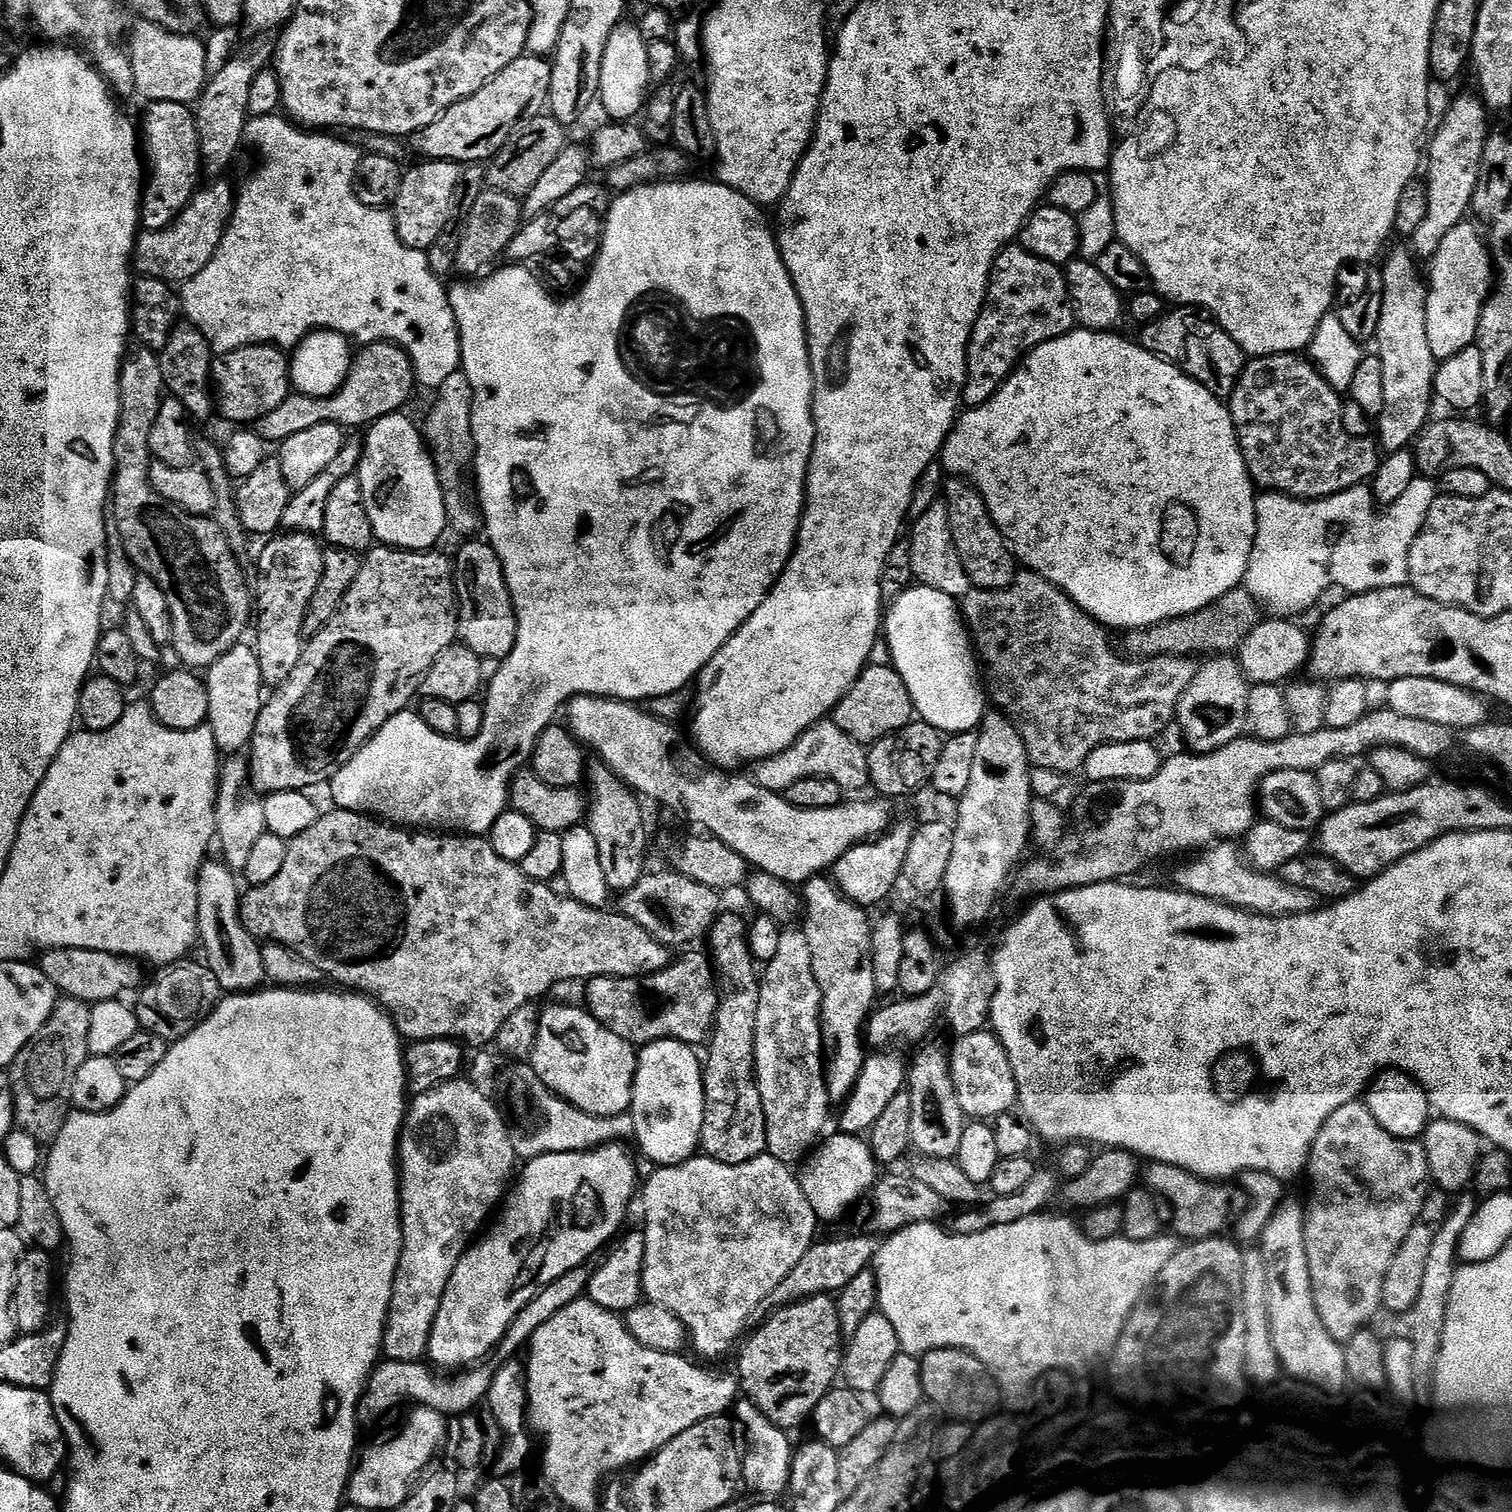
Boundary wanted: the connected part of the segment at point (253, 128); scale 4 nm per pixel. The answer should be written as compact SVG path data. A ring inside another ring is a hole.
M280 114L249 119L248 125L244 128L244 139L260 151L260 169L245 182L244 189L242 187L239 189L232 221L228 223L226 234L218 250L214 250L214 258L210 258L206 270L202 270L202 274L190 278L190 282L182 285L178 300L182 305L183 315L184 312L188 315L187 323L208 339L208 345L216 354L248 348L251 344L270 344L281 350L292 350L301 340L305 340L311 332L317 330L336 332L337 335L347 337L349 341L360 346L396 344L412 359L416 384L419 387L439 390L446 382L446 378L450 378L450 374L454 374L462 364L460 330L456 327L452 307L448 305L447 291L443 287L440 289L441 281L430 270L427 252L414 252L400 241L391 211L367 208L360 204L359 198L356 197L356 169L360 167L362 152L348 144L342 144L332 136L335 135L303 134L299 127Z

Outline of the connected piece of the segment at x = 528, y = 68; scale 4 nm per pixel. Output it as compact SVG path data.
M531 54L518 57L502 70L502 74L482 86L482 90L450 106L450 110L441 114L434 123L415 133L410 140L413 150L428 162L449 160L452 164L467 166L479 160L491 161L496 151L525 123L527 112L531 108L543 109L549 103L551 74L552 64L547 59Z

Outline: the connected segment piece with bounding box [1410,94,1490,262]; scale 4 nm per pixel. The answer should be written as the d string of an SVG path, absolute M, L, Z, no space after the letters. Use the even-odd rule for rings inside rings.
M1476 94L1458 97L1445 110L1444 117L1440 120L1440 129L1433 134L1432 145L1429 148L1427 145L1426 148L1428 201L1422 223L1410 238L1410 251L1413 257L1421 261L1424 259L1424 262L1431 261L1438 246L1442 246L1442 238L1446 238L1446 234L1450 234L1454 226L1465 223L1474 198L1474 186L1478 186L1484 144L1490 135L1488 119L1489 113Z

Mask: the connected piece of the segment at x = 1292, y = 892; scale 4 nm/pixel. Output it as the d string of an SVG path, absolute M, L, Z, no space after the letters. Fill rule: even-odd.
M1217 843L1203 854L1189 860L1192 861L1182 865L1176 872L1175 887L1181 892L1205 896L1207 900L1219 900L1233 908L1243 908L1261 916L1290 916L1309 911L1310 896L1307 891L1293 888L1275 875L1257 872L1235 843Z

